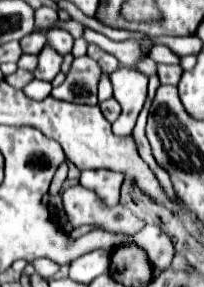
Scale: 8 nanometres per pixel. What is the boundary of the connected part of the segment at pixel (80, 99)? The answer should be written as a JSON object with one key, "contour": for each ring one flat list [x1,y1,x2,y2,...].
{"contour":[[90,57,74,59,70,73,66,75,66,81,52,89,52,95,60,101,80,103,80,105,98,105,96,97,96,85,100,79,100,65]]}

